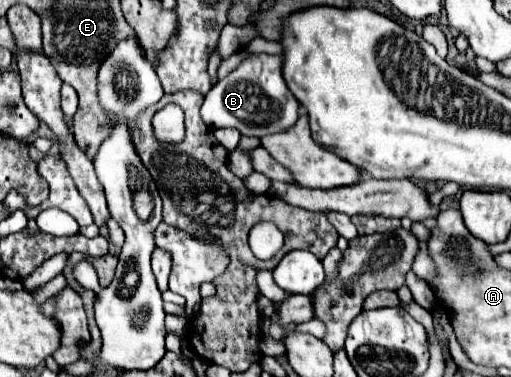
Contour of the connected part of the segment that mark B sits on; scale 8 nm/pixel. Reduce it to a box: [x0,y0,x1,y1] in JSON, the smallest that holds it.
[201,55,299,137]

